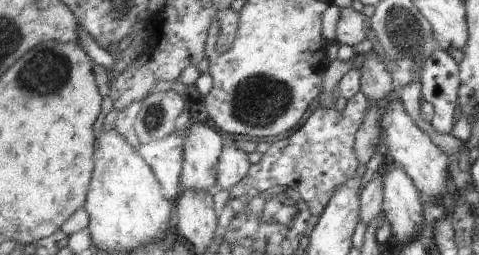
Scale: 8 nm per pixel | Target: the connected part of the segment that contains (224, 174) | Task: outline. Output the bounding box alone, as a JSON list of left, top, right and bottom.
[217,142,254,191]

